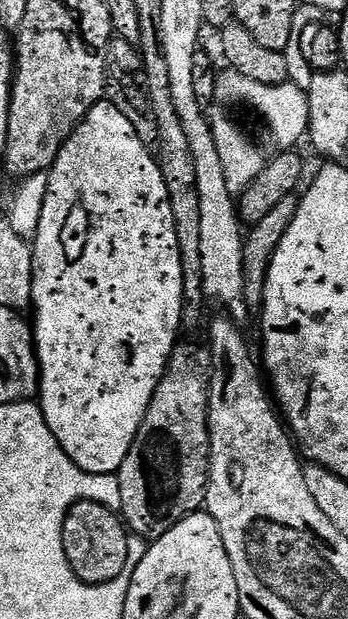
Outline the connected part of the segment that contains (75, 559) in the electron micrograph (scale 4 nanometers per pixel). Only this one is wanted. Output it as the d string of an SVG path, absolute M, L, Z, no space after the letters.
M79 502L67 511L61 541L65 548L65 556L76 576L85 584L100 586L106 582L115 582L121 576L121 572L128 570L128 537L129 531L116 511L96 502Z

